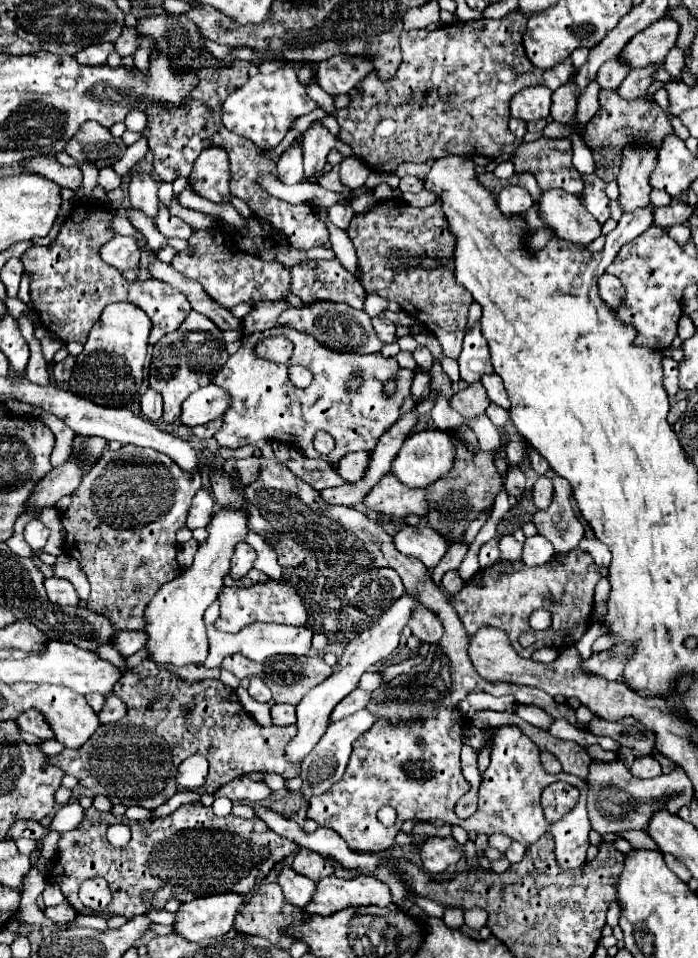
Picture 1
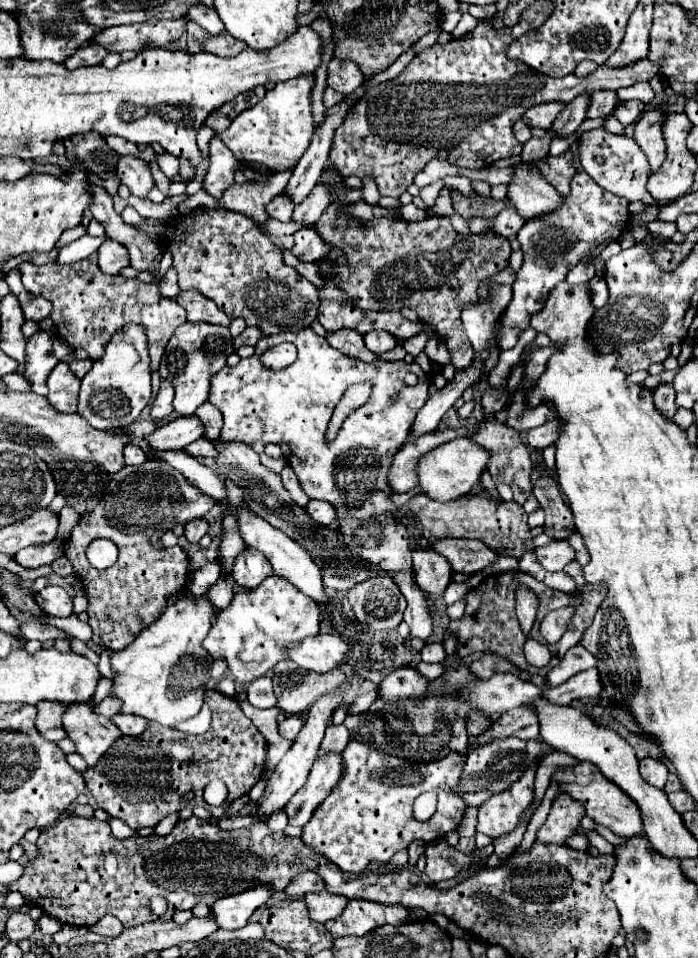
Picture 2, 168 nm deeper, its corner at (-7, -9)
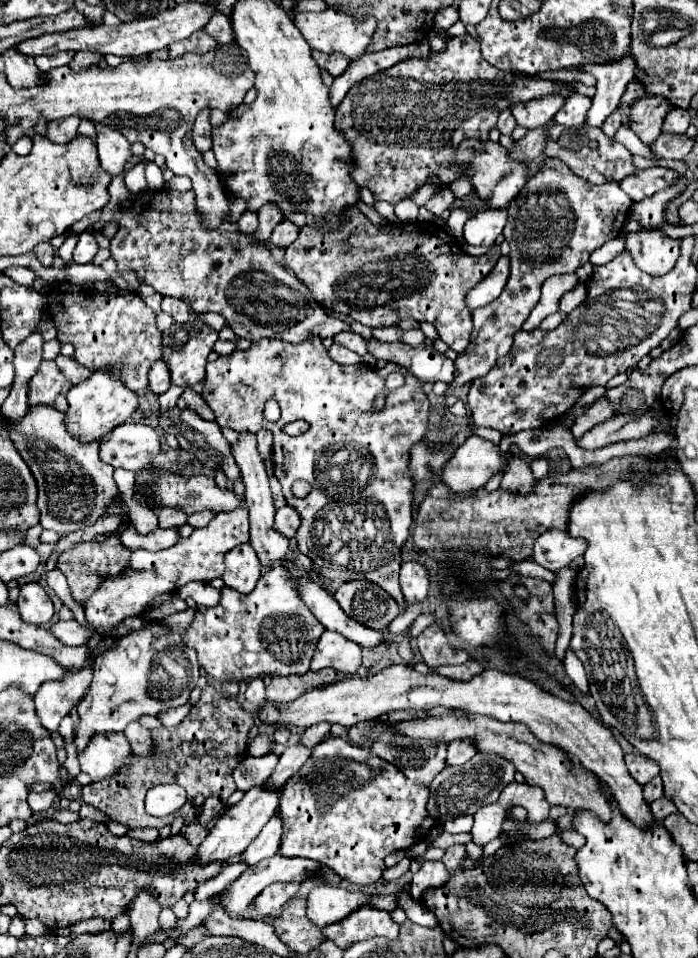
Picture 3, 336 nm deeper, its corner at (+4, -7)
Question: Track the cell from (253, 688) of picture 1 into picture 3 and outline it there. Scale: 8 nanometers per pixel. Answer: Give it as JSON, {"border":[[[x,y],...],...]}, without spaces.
{"border":[[[252,679],[248,683],[248,689],[246,689],[246,699],[254,705],[262,705],[266,701],[266,693],[264,693],[264,681],[262,679]]]}

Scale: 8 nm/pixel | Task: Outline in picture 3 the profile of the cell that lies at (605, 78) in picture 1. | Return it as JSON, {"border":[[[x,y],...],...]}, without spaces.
{"border":[[[574,93],[570,99],[566,99],[566,105],[558,111],[558,117],[554,117],[554,123],[560,123],[564,127],[582,127],[586,123],[586,113],[590,109],[590,97]]]}

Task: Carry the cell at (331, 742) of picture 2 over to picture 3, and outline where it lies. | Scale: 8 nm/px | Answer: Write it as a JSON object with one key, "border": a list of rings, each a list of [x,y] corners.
{"border":[[[288,745],[284,749],[284,753],[280,755],[280,761],[274,769],[274,773],[270,775],[270,785],[282,785],[286,783],[294,773],[298,773],[298,769],[308,761],[312,749],[304,747],[304,745]]]}

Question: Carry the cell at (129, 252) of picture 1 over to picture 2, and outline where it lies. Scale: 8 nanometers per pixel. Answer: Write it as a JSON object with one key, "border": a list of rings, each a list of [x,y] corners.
{"border":[[[107,239],[99,249],[97,249],[97,265],[101,271],[105,273],[119,273],[123,267],[129,265],[129,255],[127,255],[127,249],[117,243],[117,241],[111,241]]]}

